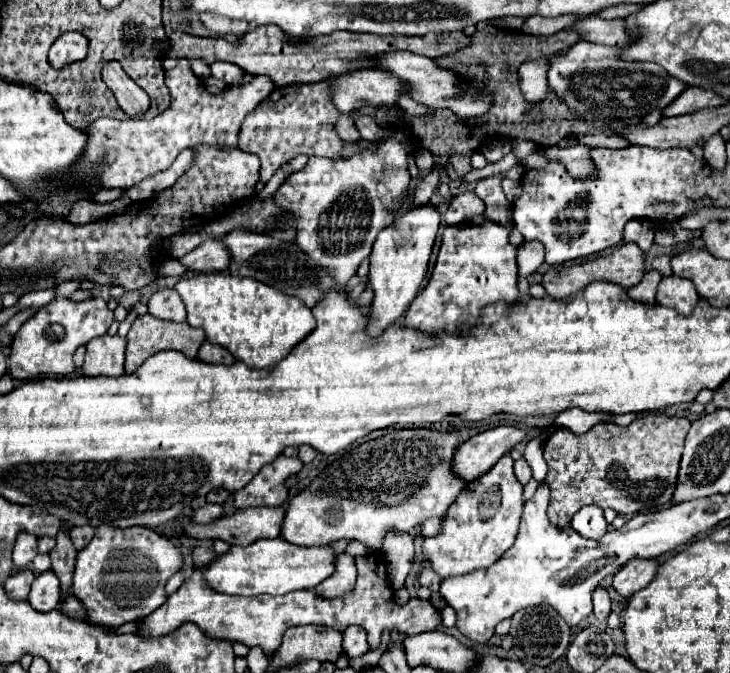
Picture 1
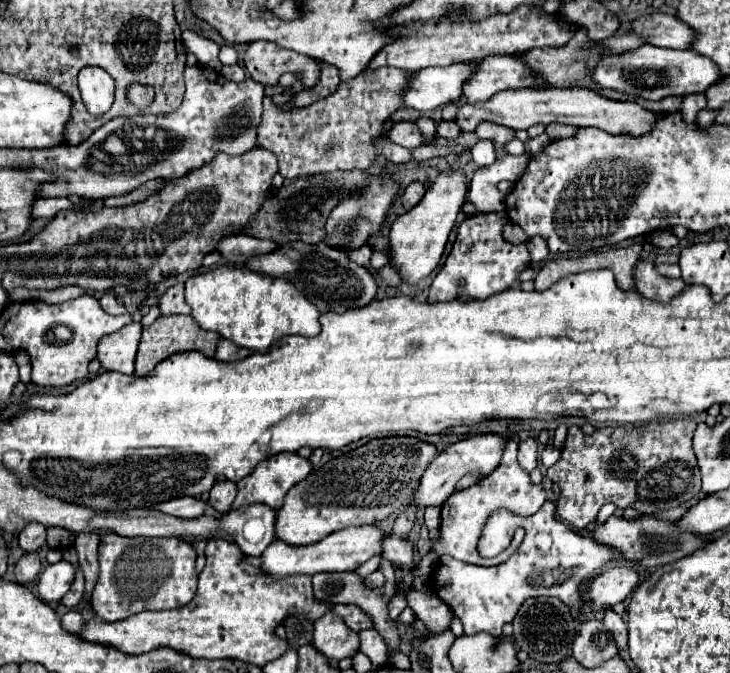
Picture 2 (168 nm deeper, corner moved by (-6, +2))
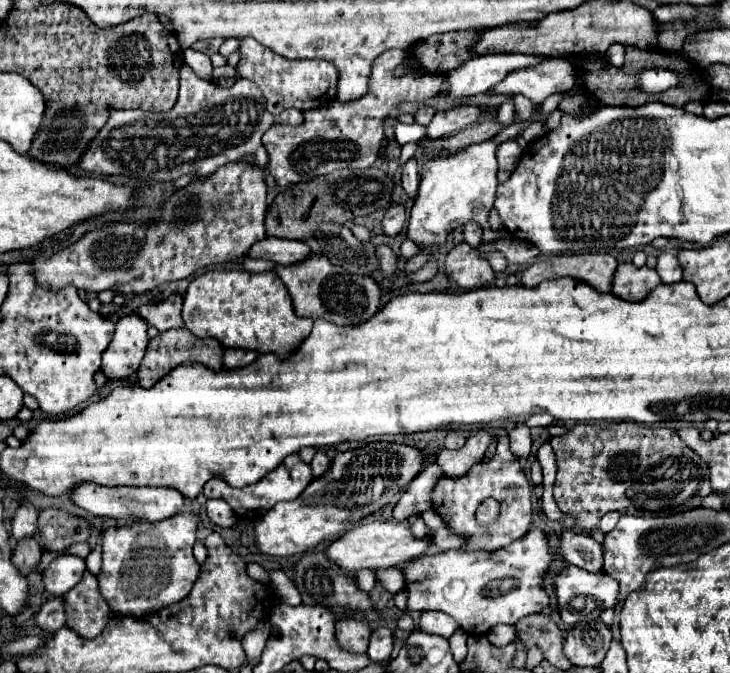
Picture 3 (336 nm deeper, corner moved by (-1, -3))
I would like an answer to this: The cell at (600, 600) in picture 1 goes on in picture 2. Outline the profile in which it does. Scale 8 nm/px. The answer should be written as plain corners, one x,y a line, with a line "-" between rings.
605,608
605,612
603,612
603,622
605,622
605,628
613,632
619,650
627,648
627,626
625,626
623,618
617,616
611,608

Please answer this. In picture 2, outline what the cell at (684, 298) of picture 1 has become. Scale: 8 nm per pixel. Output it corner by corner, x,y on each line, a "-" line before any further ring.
641,260
637,270
635,270
635,282
637,282
637,290
649,298
649,300
655,300
655,302
671,302
673,298
677,298
685,288
687,284
681,280
681,278
663,278
655,272
655,266
653,262
647,262
647,260

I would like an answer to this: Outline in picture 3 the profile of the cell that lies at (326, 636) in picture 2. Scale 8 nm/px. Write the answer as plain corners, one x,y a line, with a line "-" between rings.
340,619
336,623
336,639
342,649
350,653
366,653
372,627
368,621

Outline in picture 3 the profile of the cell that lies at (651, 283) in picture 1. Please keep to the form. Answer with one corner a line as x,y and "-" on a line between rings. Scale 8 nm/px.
662,253
658,257
656,271
658,271
662,283
678,283
678,281
682,281
682,267
680,267
680,261
678,261
676,255

